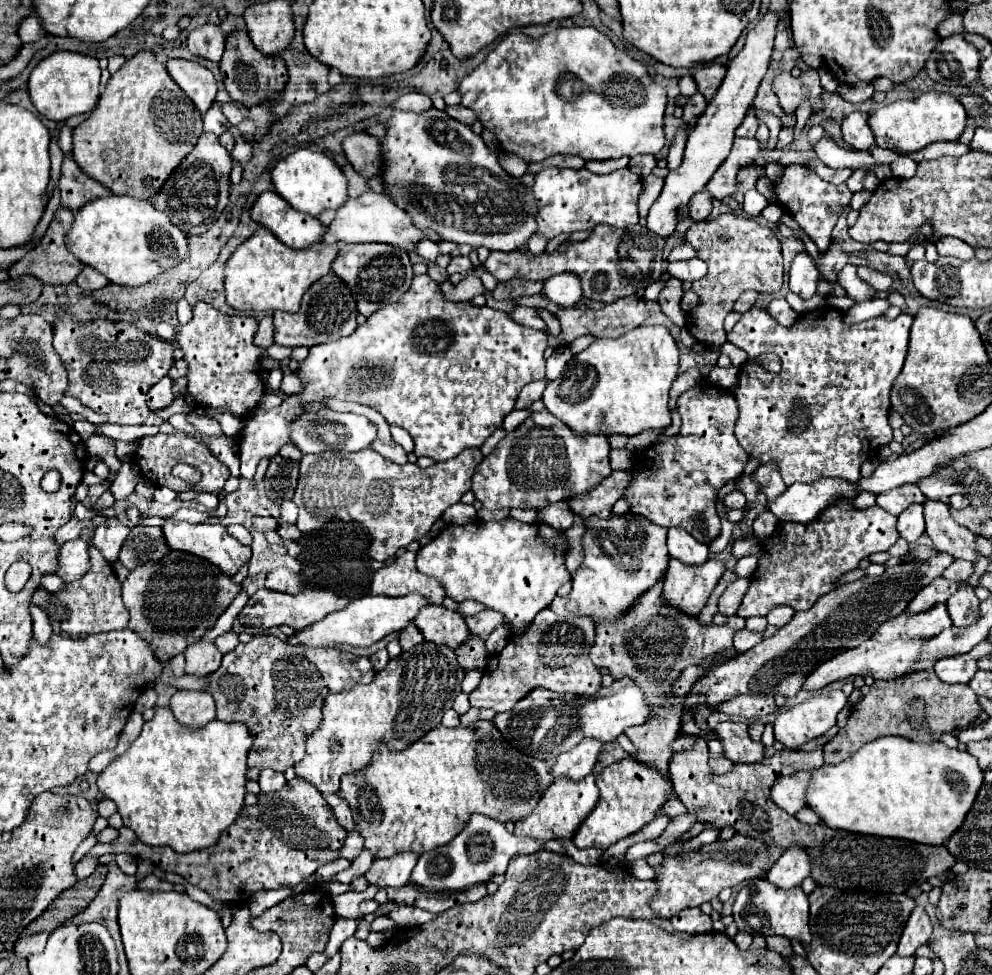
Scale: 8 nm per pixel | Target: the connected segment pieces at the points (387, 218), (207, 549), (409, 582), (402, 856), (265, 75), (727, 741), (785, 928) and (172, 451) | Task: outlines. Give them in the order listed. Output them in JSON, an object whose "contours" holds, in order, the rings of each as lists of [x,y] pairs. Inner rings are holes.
{"contours":[[[[366,191],[362,197],[348,199],[336,211],[336,219],[328,225],[328,231],[324,235],[326,243],[388,243],[408,253],[416,251],[416,243],[420,243],[422,239],[430,239],[434,243],[442,241],[436,233],[432,233],[432,229],[416,229],[408,213],[404,213],[388,195],[374,191]]],[[[166,521],[166,525],[162,527],[164,531],[164,537],[168,541],[168,547],[170,549],[176,549],[176,551],[186,551],[186,553],[192,553],[192,555],[198,555],[200,559],[216,565],[222,573],[226,573],[228,577],[236,575],[238,569],[242,565],[246,565],[252,557],[252,551],[250,547],[238,543],[228,531],[224,525],[218,525],[218,523],[202,523],[202,525],[190,525],[190,523],[174,523],[174,521]]],[[[412,551],[402,553],[390,567],[382,567],[380,571],[376,571],[370,585],[372,595],[398,597],[412,591],[422,593],[432,605],[442,605],[446,597],[440,581],[420,575],[420,571],[416,569],[416,553]]],[[[398,853],[390,859],[376,859],[364,877],[368,885],[378,885],[382,889],[398,889],[408,883],[416,861],[416,853]]],[[[234,31],[226,39],[226,51],[220,61],[220,73],[224,87],[234,103],[240,103],[244,107],[260,105],[260,101],[278,101],[280,93],[284,91],[284,85],[288,81],[286,77],[286,65],[282,57],[264,57],[250,41],[246,31]]],[[[724,721],[716,727],[716,733],[720,735],[720,741],[724,745],[724,753],[734,763],[756,763],[764,759],[764,745],[758,741],[752,741],[748,737],[748,725],[746,723],[734,723]]],[[[752,879],[748,885],[740,889],[734,901],[734,923],[738,931],[750,935],[782,935],[790,941],[796,939],[800,943],[810,943],[810,927],[808,927],[808,895],[800,889],[778,889],[766,879]]],[[[174,431],[170,435],[154,435],[154,437],[144,437],[138,445],[138,449],[134,451],[134,457],[132,457],[134,465],[140,469],[140,475],[152,483],[154,487],[158,485],[164,485],[164,487],[170,487],[172,491],[176,493],[182,493],[182,491],[190,491],[190,489],[198,489],[198,491],[206,491],[206,493],[220,493],[226,479],[228,479],[228,469],[224,463],[220,463],[210,451],[206,445],[200,445],[198,441],[194,441],[192,437],[188,437],[186,433],[182,431]],[[178,463],[186,463],[186,465],[192,465],[196,469],[200,469],[202,473],[202,481],[200,483],[186,483],[178,477],[172,475],[172,467],[178,465]]]]}

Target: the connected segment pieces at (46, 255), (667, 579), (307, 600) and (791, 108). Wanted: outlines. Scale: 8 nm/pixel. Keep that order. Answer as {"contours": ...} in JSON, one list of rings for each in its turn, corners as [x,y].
{"contours":[[[[60,205],[58,211],[56,211],[56,215],[54,215],[54,219],[52,219],[52,223],[50,223],[50,227],[48,227],[48,231],[46,231],[46,235],[40,239],[40,243],[38,243],[32,251],[28,251],[28,253],[24,255],[24,259],[20,259],[18,263],[14,263],[14,265],[8,269],[10,277],[34,275],[34,277],[38,277],[40,281],[44,281],[46,285],[68,285],[68,283],[72,283],[72,281],[78,277],[80,269],[84,267],[84,265],[66,249],[66,245],[64,245],[64,237],[66,237],[66,233],[68,233],[68,229],[72,227],[72,217],[74,217],[74,213],[72,213],[70,209],[66,209],[66,207]]],[[[670,559],[670,567],[664,575],[662,601],[680,613],[696,617],[722,575],[724,563],[720,561],[706,561],[704,565],[692,567],[680,563],[678,559]]],[[[308,587],[306,591],[300,591],[298,595],[288,595],[288,593],[278,593],[278,591],[270,591],[270,589],[260,589],[258,593],[254,593],[246,607],[240,613],[240,619],[244,625],[250,627],[258,627],[258,629],[268,629],[268,627],[280,627],[280,625],[290,625],[296,631],[324,619],[328,613],[332,611],[340,611],[350,603],[350,599],[346,597],[338,597],[332,591],[324,591],[324,589],[314,589]]],[[[814,69],[802,73],[800,77],[792,77],[790,73],[778,73],[772,81],[772,89],[778,95],[780,107],[784,113],[794,115],[802,99],[810,99],[812,113],[818,113],[824,109],[820,97],[822,97],[822,85],[818,79],[818,73]]]]}

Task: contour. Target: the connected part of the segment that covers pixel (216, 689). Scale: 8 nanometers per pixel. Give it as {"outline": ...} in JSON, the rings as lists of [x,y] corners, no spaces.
{"outline":[[[256,635],[222,657],[218,671],[208,677],[182,675],[174,679],[176,689],[206,691],[216,701],[216,719],[244,723],[254,739],[248,767],[284,773],[306,755],[306,739],[320,727],[322,705],[328,693],[350,689],[352,683],[370,683],[374,669],[368,657],[356,657],[340,649],[312,649],[288,645],[276,637]]]}

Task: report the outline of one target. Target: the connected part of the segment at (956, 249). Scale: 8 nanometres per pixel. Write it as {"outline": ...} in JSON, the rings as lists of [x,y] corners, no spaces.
{"outline":[[[944,237],[936,243],[938,247],[938,253],[940,255],[948,255],[948,257],[956,257],[956,259],[962,259],[962,261],[968,261],[974,257],[974,249],[960,241],[960,239],[954,239],[954,237]]]}

